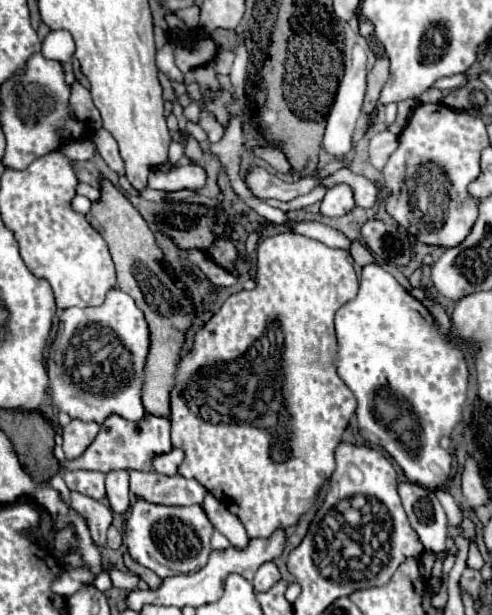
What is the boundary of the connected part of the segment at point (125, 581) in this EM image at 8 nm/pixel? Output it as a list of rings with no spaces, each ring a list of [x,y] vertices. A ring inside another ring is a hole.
[[[106,560],[102,562],[102,570],[110,576],[114,588],[124,588],[124,590],[134,590],[134,588],[136,588],[138,576],[132,576],[132,574],[120,572],[120,570],[114,568],[114,564],[110,564],[110,562],[106,562]]]

